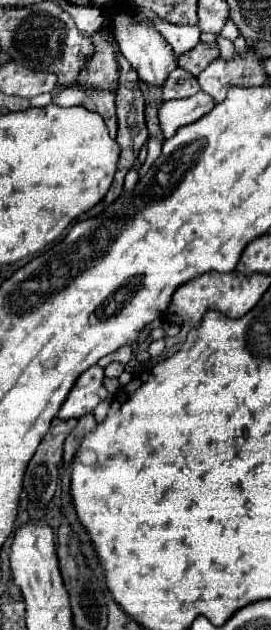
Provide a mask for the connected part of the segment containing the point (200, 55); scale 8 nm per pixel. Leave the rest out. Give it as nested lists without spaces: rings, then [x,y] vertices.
[[[198,42],[196,48],[188,50],[186,54],[180,56],[180,68],[192,72],[194,76],[198,76],[210,62],[214,62],[220,56],[218,52],[218,44],[206,44],[206,42]]]

